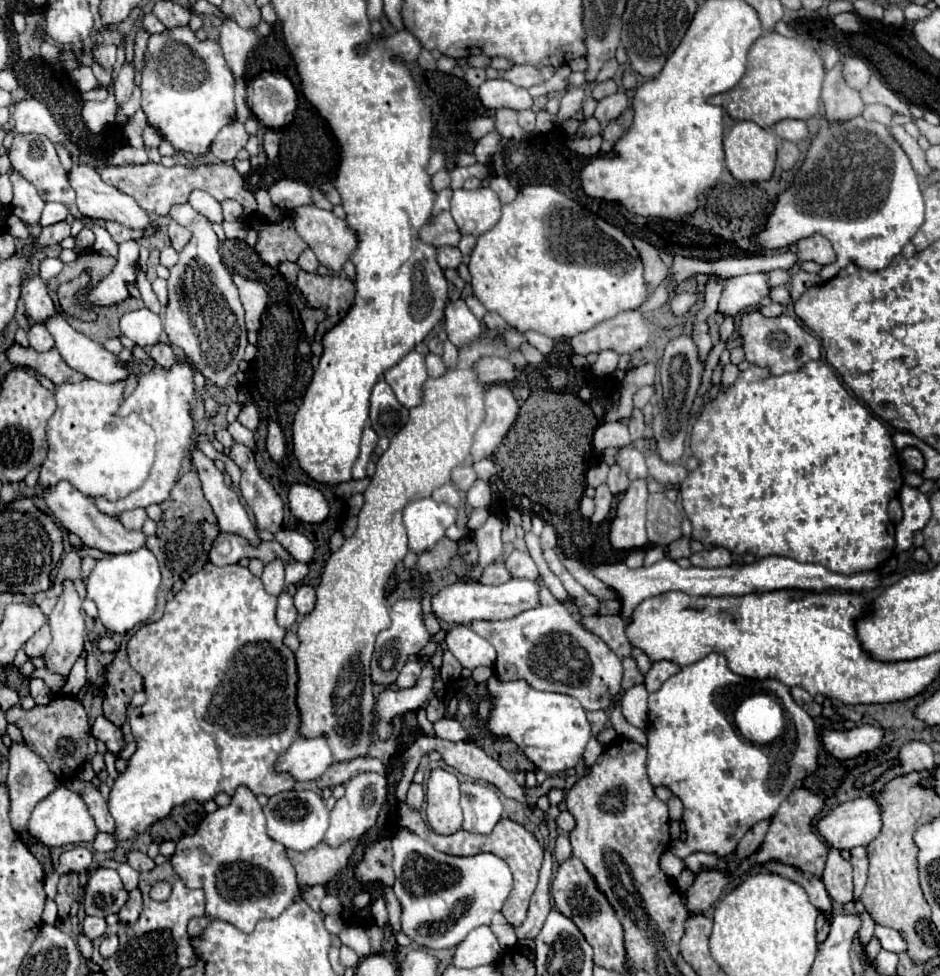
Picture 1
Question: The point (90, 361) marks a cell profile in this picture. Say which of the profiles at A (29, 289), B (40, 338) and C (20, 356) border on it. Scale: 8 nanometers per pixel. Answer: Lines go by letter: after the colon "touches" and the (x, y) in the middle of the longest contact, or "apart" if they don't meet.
A: touches (52, 316)
B: touches (50, 334)
C: touches (67, 363)

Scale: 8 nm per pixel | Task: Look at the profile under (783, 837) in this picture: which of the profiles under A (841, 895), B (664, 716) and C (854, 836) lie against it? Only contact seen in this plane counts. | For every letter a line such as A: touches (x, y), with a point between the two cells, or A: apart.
A: touches (825, 862)
B: touches (784, 799)
C: touches (818, 833)

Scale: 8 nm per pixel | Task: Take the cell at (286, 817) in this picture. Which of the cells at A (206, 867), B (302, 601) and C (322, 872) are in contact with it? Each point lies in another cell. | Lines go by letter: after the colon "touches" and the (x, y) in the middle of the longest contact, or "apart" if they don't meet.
A: touches (267, 832)
B: apart
C: touches (304, 851)

